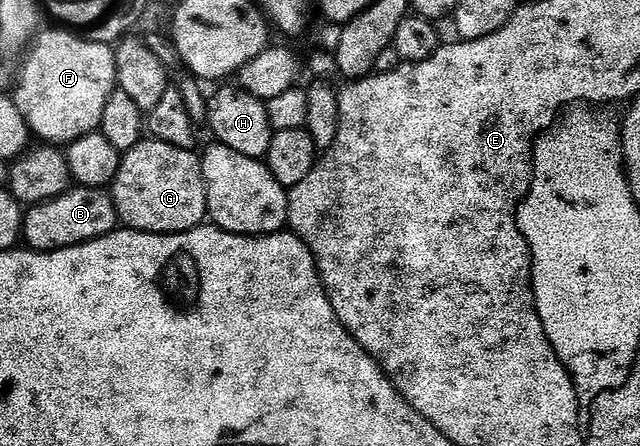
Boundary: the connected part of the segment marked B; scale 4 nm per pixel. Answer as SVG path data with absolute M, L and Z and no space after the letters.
M69 187L62 195L33 205L25 212L22 241L27 248L38 253L53 253L69 249L95 237L105 237L117 228L118 218L114 199L107 188L85 189Z

